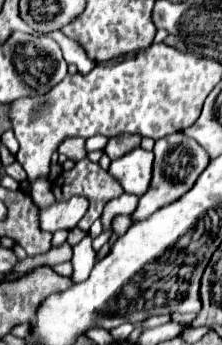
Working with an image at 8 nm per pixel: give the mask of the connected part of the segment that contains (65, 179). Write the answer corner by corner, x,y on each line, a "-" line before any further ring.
88,158
74,164
72,170
66,170
54,180
54,196
56,200
70,200
72,196
88,198
90,206
86,216
80,222
80,228
88,232
90,224
102,216
102,208
108,200
118,198
122,194
120,182
98,164

